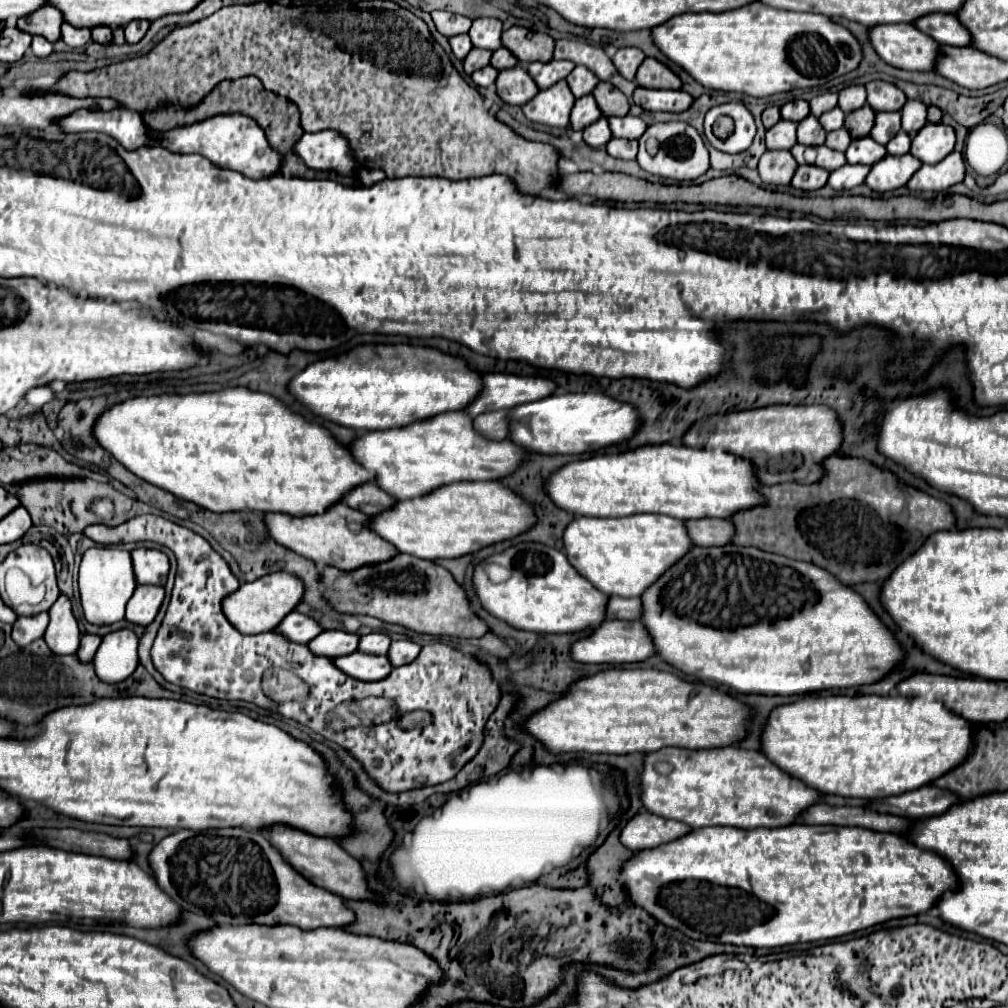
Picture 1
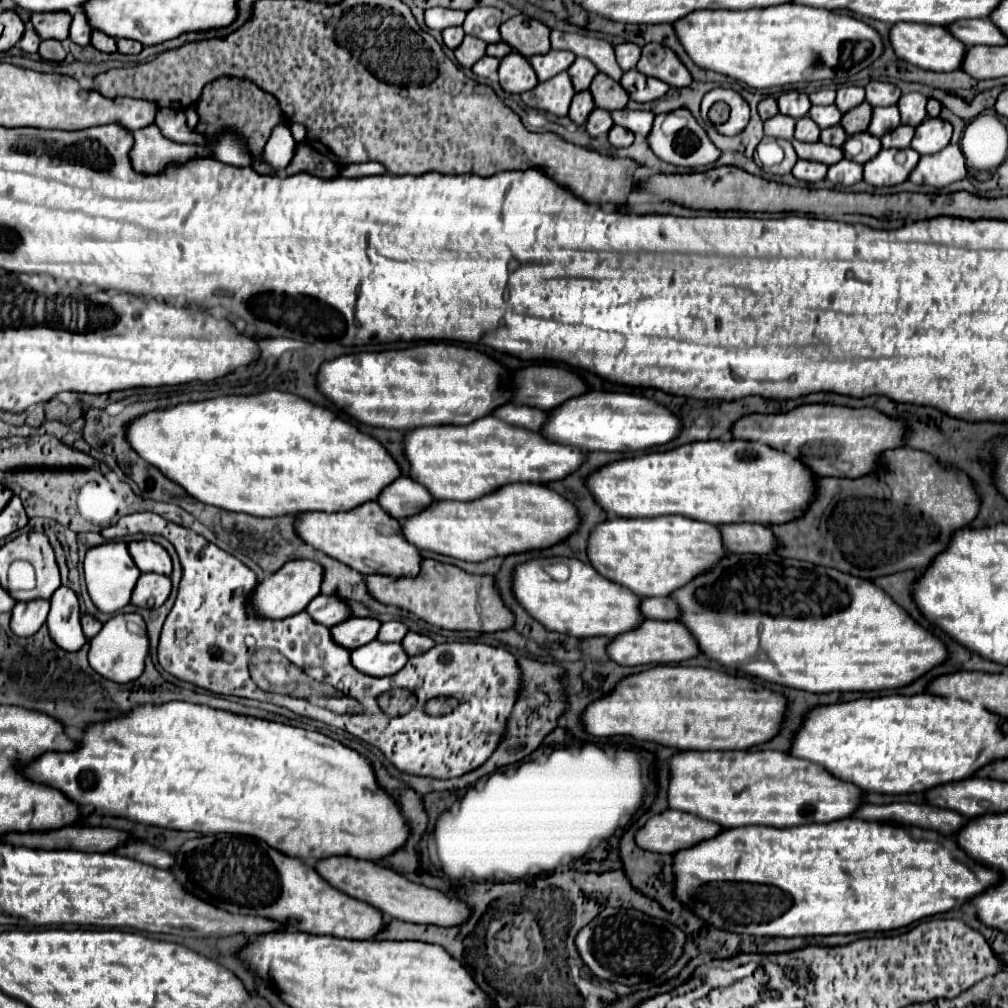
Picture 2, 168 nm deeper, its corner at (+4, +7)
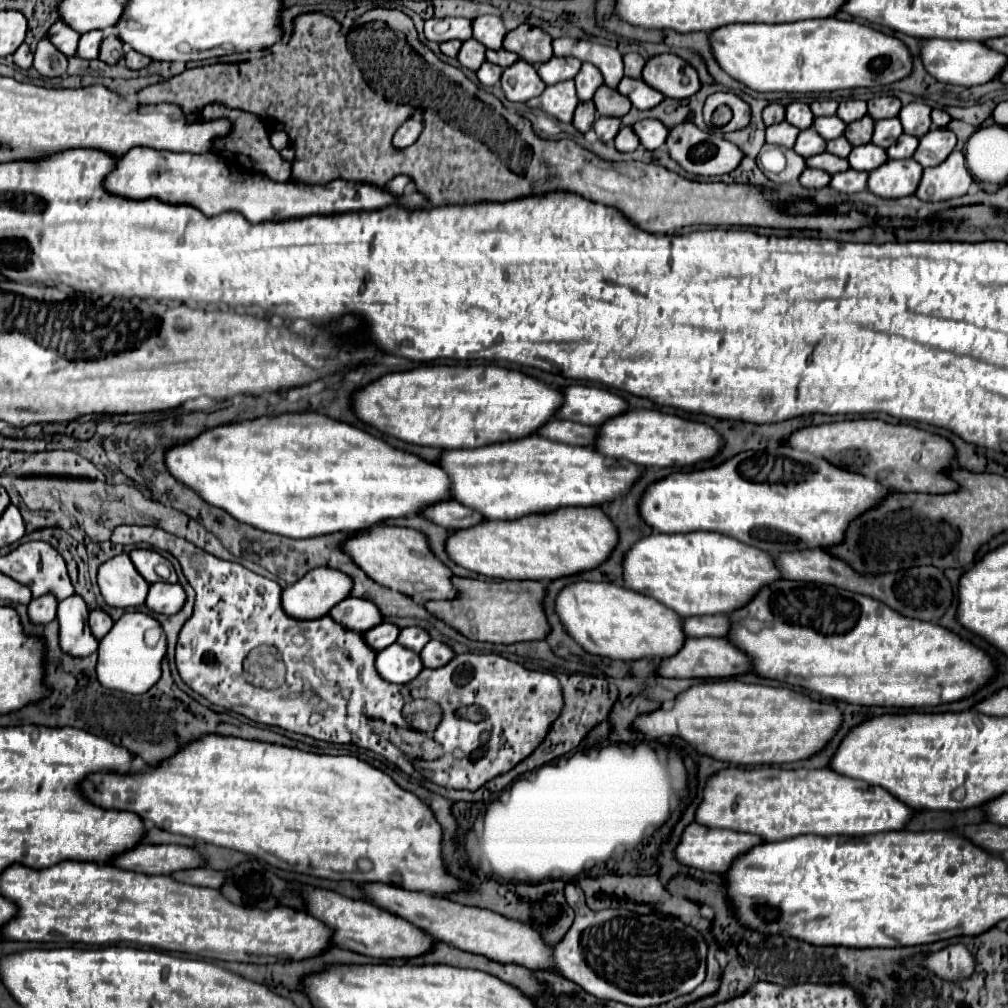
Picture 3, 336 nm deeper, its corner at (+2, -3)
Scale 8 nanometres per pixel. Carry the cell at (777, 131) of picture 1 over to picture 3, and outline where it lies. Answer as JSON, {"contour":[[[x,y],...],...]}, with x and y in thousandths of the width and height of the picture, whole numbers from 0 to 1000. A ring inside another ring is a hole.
{"contour":[[[775,120],[775,122],[761,126],[761,142],[767,142],[767,144],[787,146],[791,134],[793,134],[793,128],[781,120]]]}

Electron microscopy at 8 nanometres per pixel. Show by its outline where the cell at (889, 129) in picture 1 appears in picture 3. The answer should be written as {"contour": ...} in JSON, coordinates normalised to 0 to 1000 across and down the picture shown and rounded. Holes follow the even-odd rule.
{"contour":[[[890,116],[886,118],[874,118],[874,120],[868,120],[868,132],[866,132],[866,142],[880,148],[884,146],[890,136],[896,132],[896,126],[894,126],[894,120]]]}

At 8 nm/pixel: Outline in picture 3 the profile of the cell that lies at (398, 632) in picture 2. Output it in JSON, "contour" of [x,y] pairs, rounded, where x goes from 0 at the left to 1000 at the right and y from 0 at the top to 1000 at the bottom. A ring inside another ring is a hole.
{"contour":[[[402,622],[402,624],[398,624],[398,630],[396,630],[394,638],[398,638],[400,642],[410,644],[410,646],[416,648],[426,634],[428,634],[428,630],[422,624],[418,624],[418,622]]]}

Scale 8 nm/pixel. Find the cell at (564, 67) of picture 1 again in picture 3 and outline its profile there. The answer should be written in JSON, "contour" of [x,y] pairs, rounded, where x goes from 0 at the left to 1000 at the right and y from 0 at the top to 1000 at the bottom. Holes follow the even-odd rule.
{"contour":[[[547,57],[545,61],[533,64],[535,76],[541,84],[551,84],[563,78],[568,78],[576,68],[576,61],[570,57]]]}

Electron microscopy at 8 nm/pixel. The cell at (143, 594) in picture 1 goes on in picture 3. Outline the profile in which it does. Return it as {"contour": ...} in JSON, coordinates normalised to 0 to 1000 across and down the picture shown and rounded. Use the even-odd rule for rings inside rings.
{"contour":[[[158,576],[158,578],[152,578],[148,582],[148,590],[146,590],[146,602],[152,606],[152,608],[164,608],[164,610],[174,610],[176,606],[182,604],[186,596],[186,588],[184,584],[174,578],[164,578],[164,576]]]}

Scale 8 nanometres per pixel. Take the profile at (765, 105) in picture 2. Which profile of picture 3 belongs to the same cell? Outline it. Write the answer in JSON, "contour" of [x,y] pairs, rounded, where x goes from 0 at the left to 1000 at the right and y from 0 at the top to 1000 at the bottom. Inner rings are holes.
{"contour":[[[763,102],[763,104],[757,108],[757,120],[759,120],[761,124],[779,120],[779,106],[777,106],[775,102]]]}

